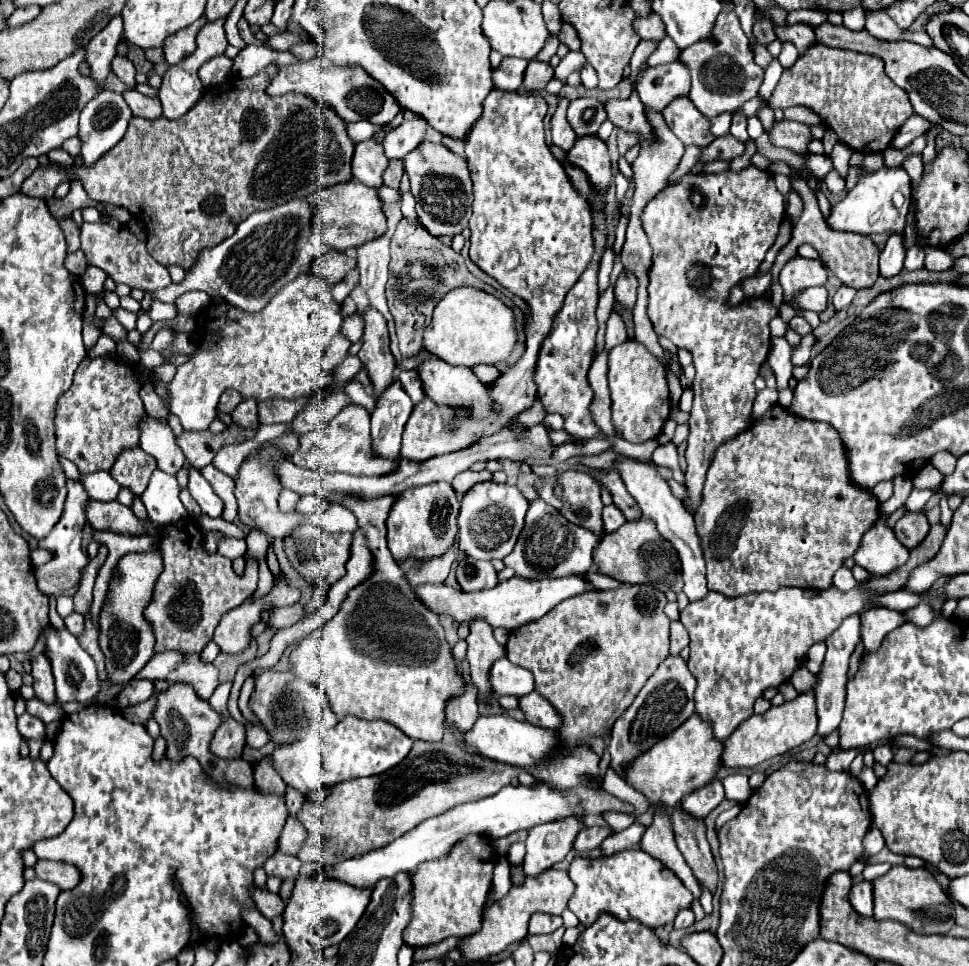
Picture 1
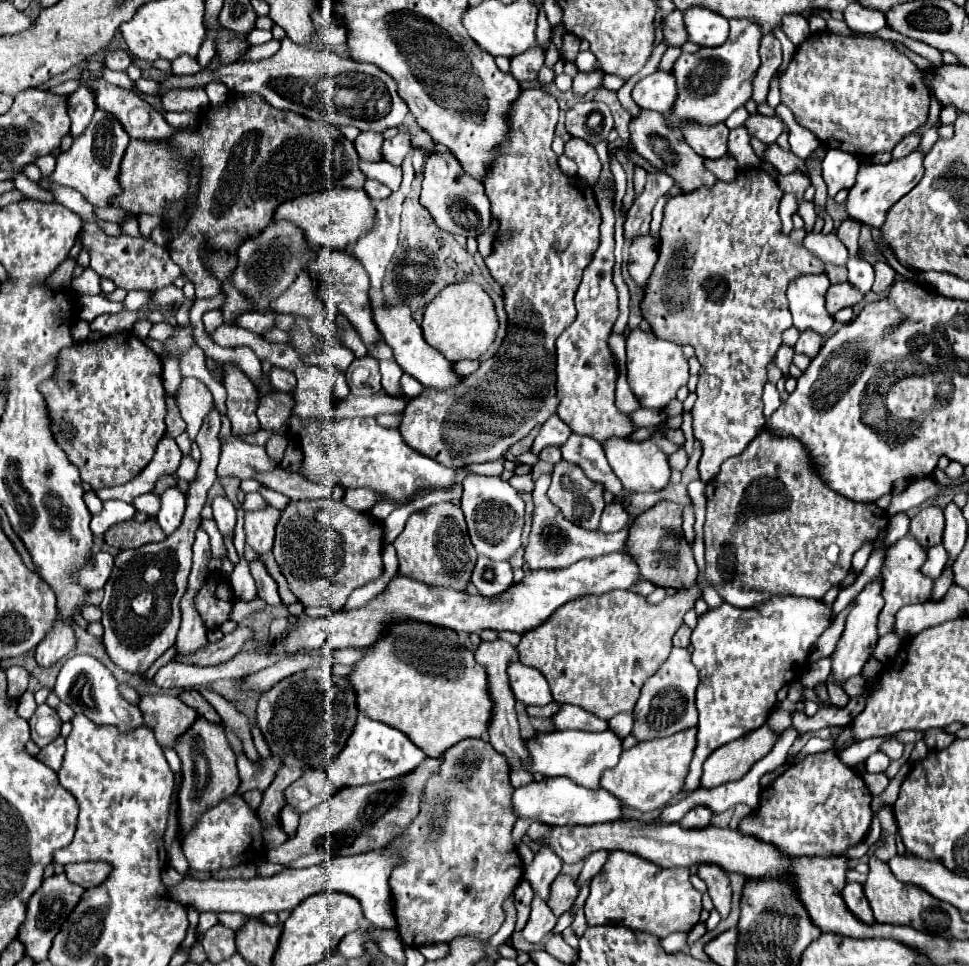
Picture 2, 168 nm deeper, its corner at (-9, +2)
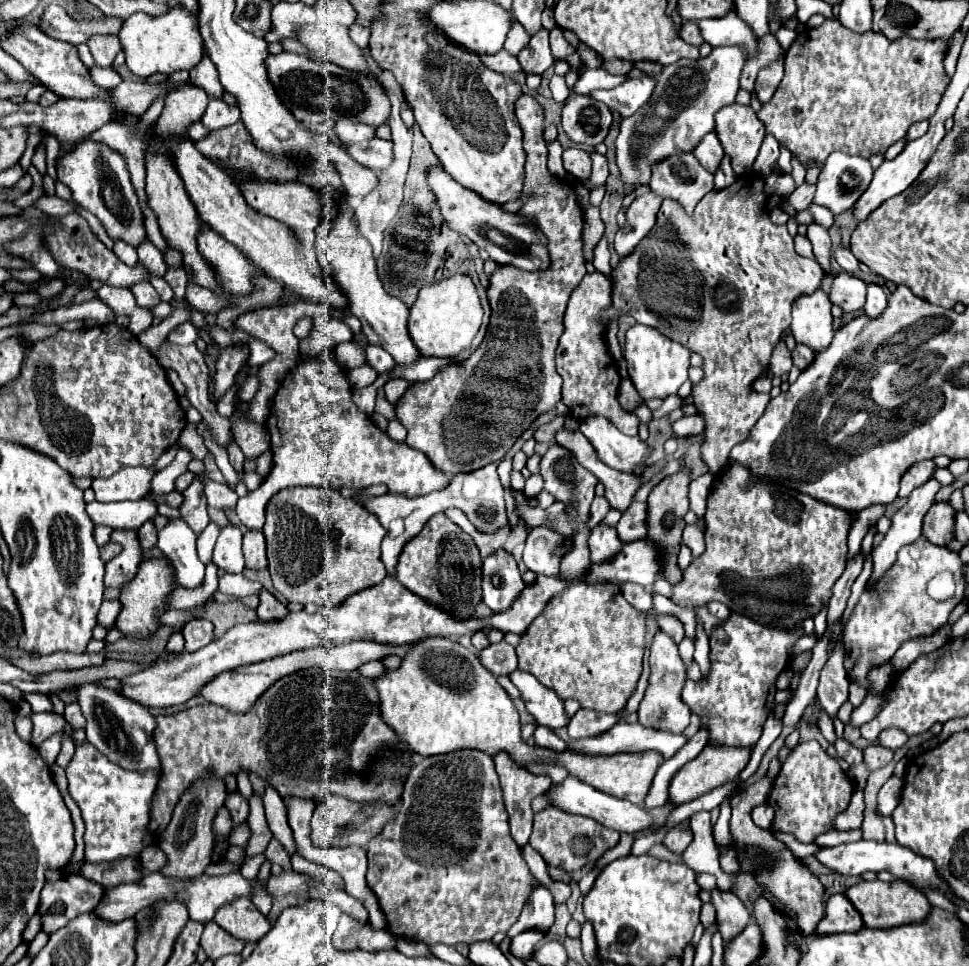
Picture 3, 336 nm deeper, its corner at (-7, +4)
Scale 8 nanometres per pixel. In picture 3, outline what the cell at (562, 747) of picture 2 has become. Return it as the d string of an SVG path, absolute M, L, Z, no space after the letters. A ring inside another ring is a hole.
M618 722L610 732L594 736L594 740L576 740L570 744L572 750L582 750L586 754L620 754L620 752L644 752L656 750L664 760L672 758L686 744L684 734L672 734L658 728L646 728L642 724Z

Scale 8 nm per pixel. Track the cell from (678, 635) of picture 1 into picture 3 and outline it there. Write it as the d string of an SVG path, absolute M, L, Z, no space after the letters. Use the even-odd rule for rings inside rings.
M670 614L658 616L658 626L660 626L660 630L666 632L676 644L682 642L682 638L684 638L684 628L682 628L682 622L680 622L676 616L670 616Z

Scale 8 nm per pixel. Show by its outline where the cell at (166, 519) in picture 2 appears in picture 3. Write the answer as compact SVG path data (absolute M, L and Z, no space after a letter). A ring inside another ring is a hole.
M170 518L170 524L158 532L158 548L174 566L174 578L182 588L198 588L204 582L204 564L198 560L196 554L196 534L184 520Z

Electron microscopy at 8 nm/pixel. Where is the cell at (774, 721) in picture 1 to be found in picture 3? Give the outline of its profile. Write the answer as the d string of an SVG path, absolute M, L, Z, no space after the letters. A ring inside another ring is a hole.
M706 746L694 760L684 764L674 774L674 778L670 780L670 786L668 786L668 802L672 806L680 806L684 802L690 802L690 800L734 780L744 770L748 760L750 760L748 748L712 748L712 746Z

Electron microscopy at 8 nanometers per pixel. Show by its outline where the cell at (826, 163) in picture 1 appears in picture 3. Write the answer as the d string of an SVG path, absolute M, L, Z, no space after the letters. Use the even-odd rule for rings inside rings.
M832 152L820 172L814 204L828 208L834 216L852 210L872 180L872 166L858 156Z

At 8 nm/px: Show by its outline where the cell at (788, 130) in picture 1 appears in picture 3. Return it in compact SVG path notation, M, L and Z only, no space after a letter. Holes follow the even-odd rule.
M730 104L714 114L714 122L716 136L730 156L734 172L738 176L750 172L766 134L764 124L756 120L756 112L750 106Z

